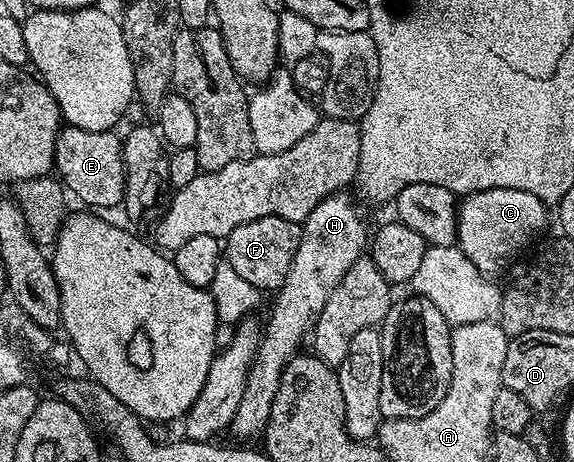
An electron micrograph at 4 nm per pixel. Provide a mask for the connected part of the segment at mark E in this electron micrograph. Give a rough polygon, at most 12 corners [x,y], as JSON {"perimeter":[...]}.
{"perimeter":[[63,127],[54,167],[90,210],[126,198],[117,131]]}

